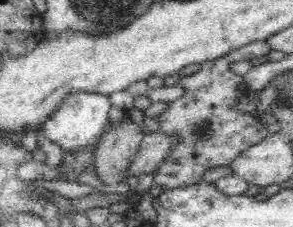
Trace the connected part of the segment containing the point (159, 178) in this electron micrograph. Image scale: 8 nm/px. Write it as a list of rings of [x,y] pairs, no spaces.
[[[259,40],[235,48],[221,58],[201,63],[201,69],[197,72],[176,79],[176,84],[183,87],[183,96],[167,103],[164,112],[156,117],[160,124],[159,131],[175,135],[175,144],[159,168],[152,173],[154,180],[148,193],[153,198],[161,192],[198,184],[202,181],[203,172],[231,164],[247,148],[266,138],[269,132],[251,113],[233,111],[235,99],[245,93],[247,88],[243,76],[231,71],[229,65],[266,56],[270,51],[267,40]]]

